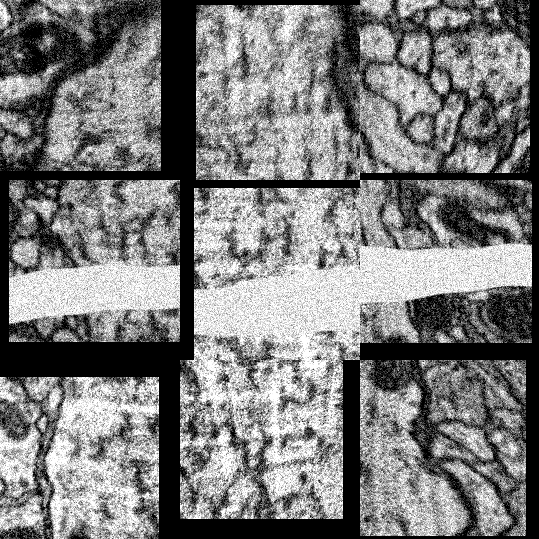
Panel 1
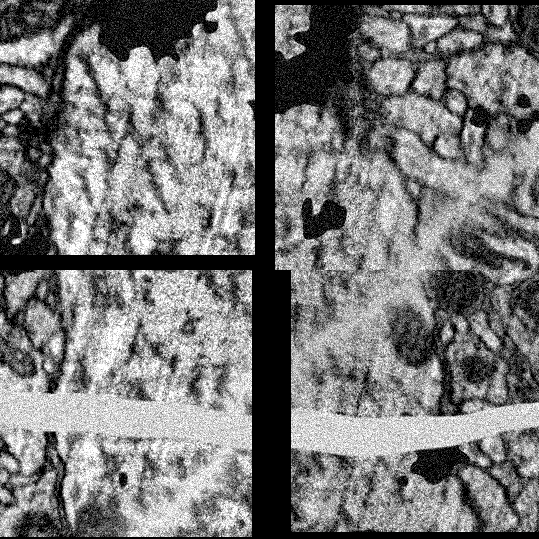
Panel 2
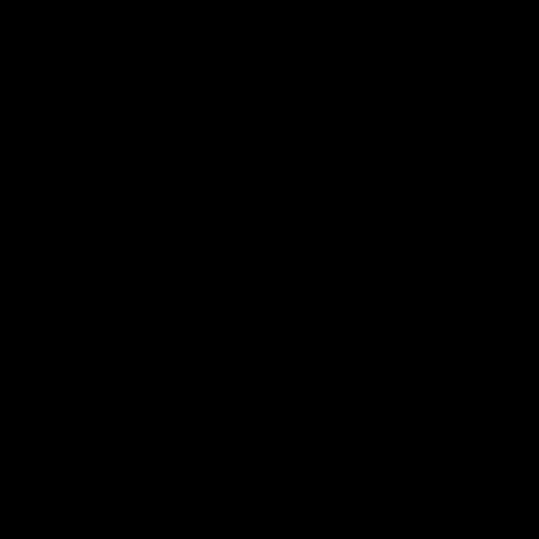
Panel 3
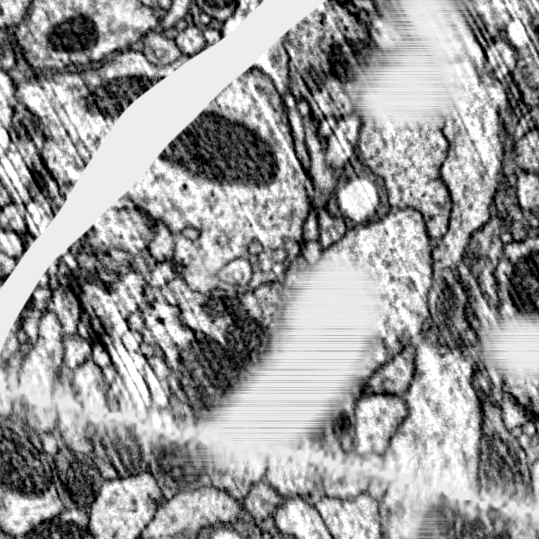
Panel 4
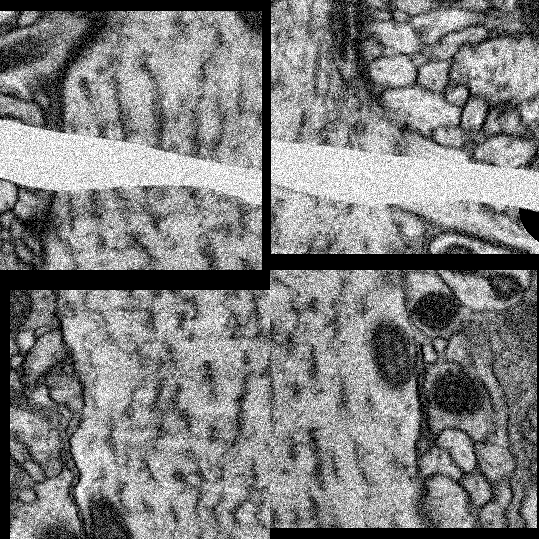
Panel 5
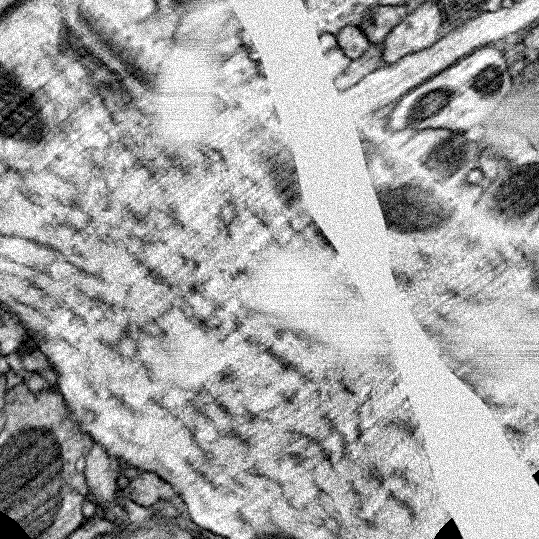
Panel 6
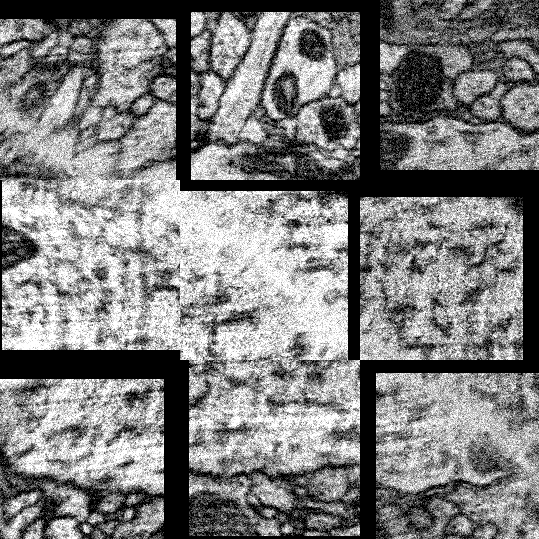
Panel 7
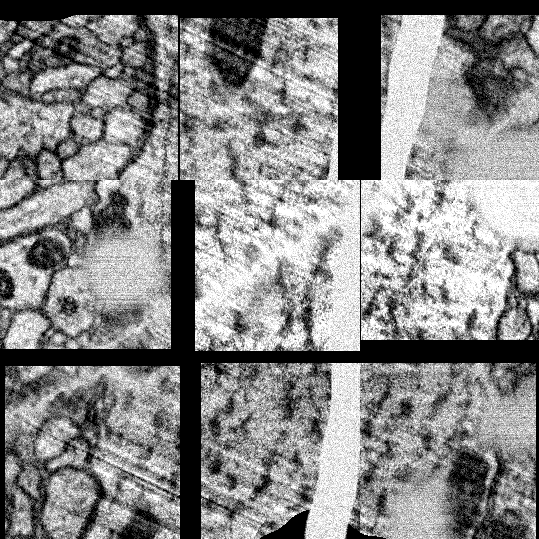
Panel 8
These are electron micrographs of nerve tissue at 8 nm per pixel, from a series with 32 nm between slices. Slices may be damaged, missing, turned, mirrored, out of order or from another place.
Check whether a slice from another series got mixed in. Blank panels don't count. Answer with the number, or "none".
4

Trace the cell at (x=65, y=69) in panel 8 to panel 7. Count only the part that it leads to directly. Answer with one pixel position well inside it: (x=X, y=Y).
(x=61, y=105)

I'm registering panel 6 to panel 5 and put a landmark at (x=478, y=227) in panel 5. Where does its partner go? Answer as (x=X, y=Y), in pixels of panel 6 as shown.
(x=428, y=68)

